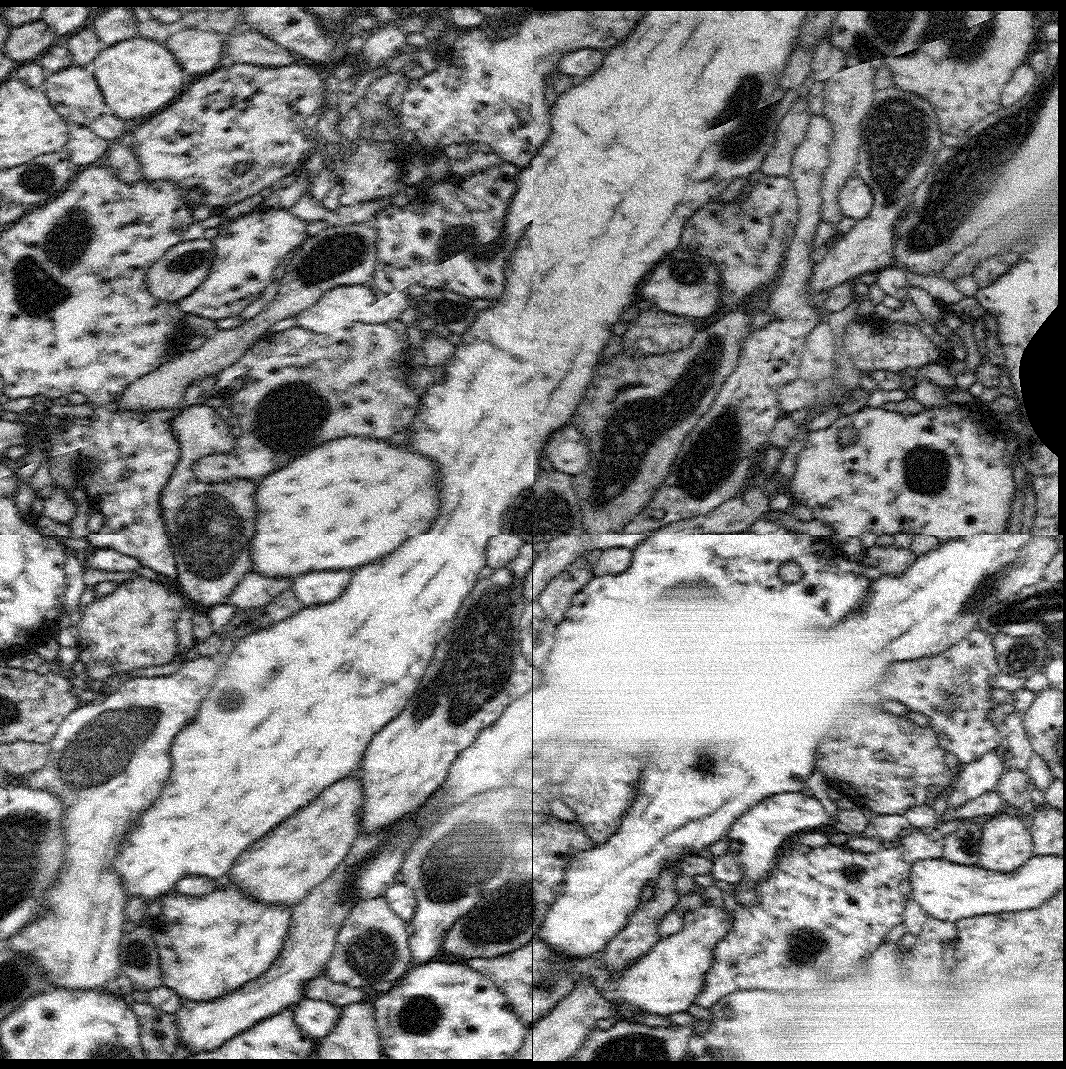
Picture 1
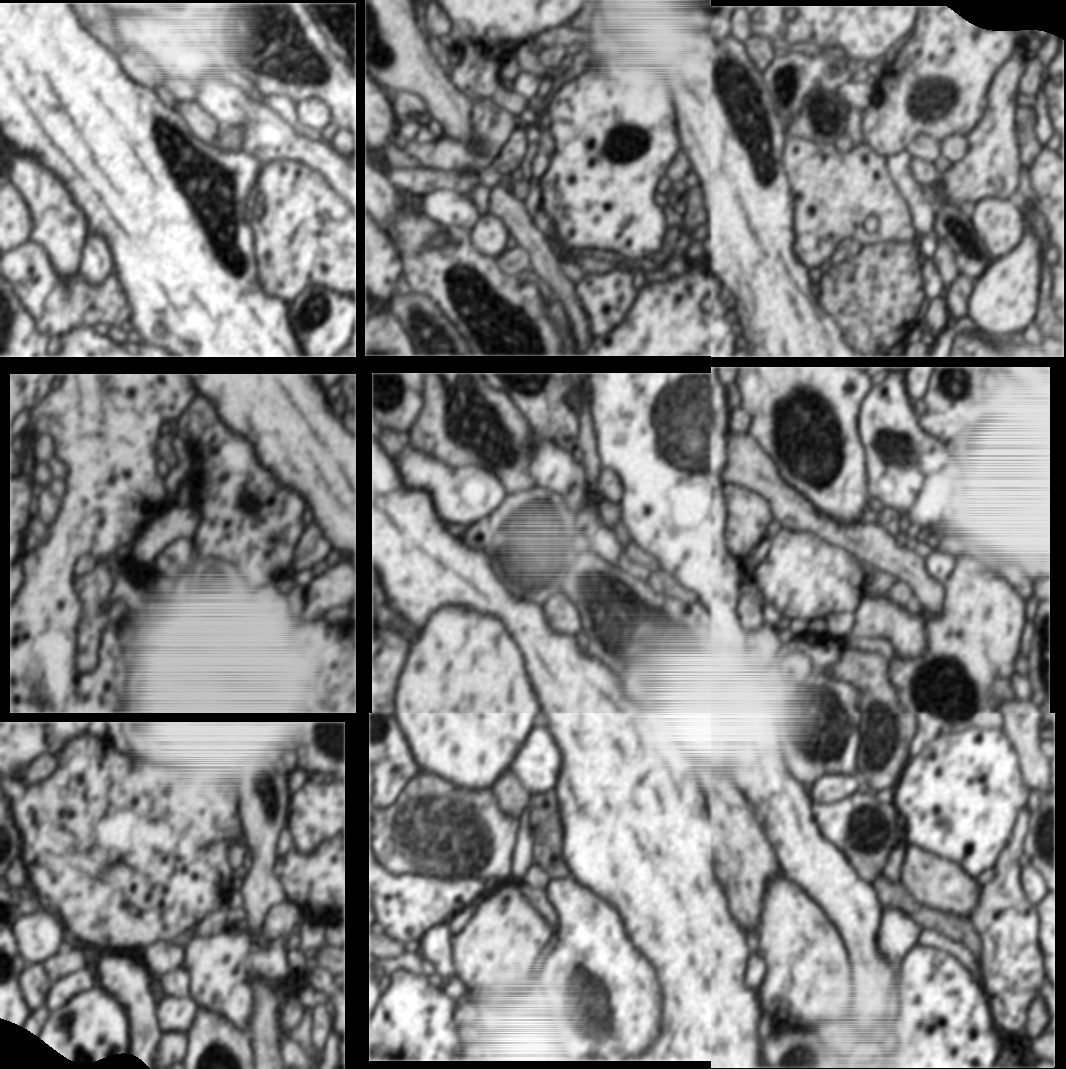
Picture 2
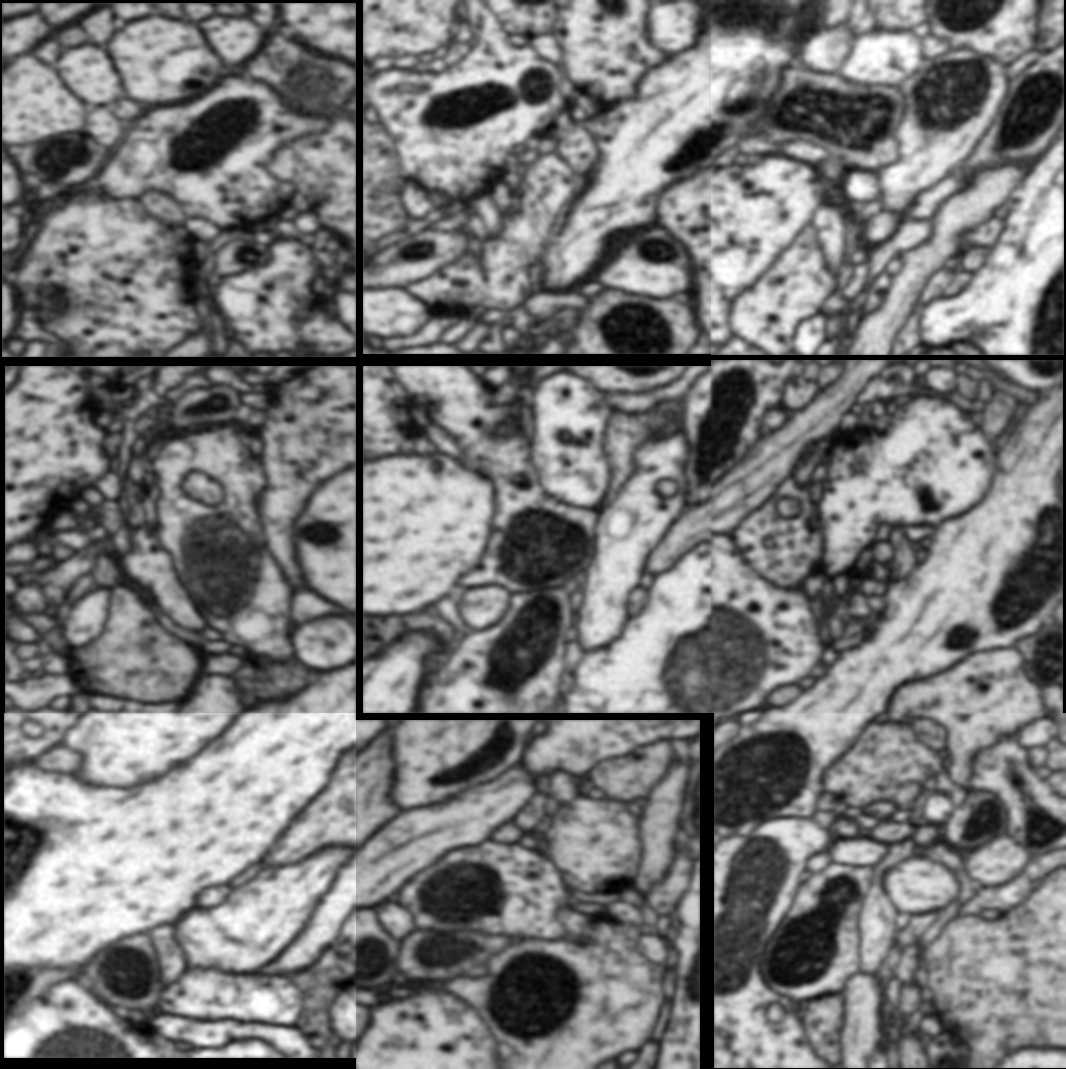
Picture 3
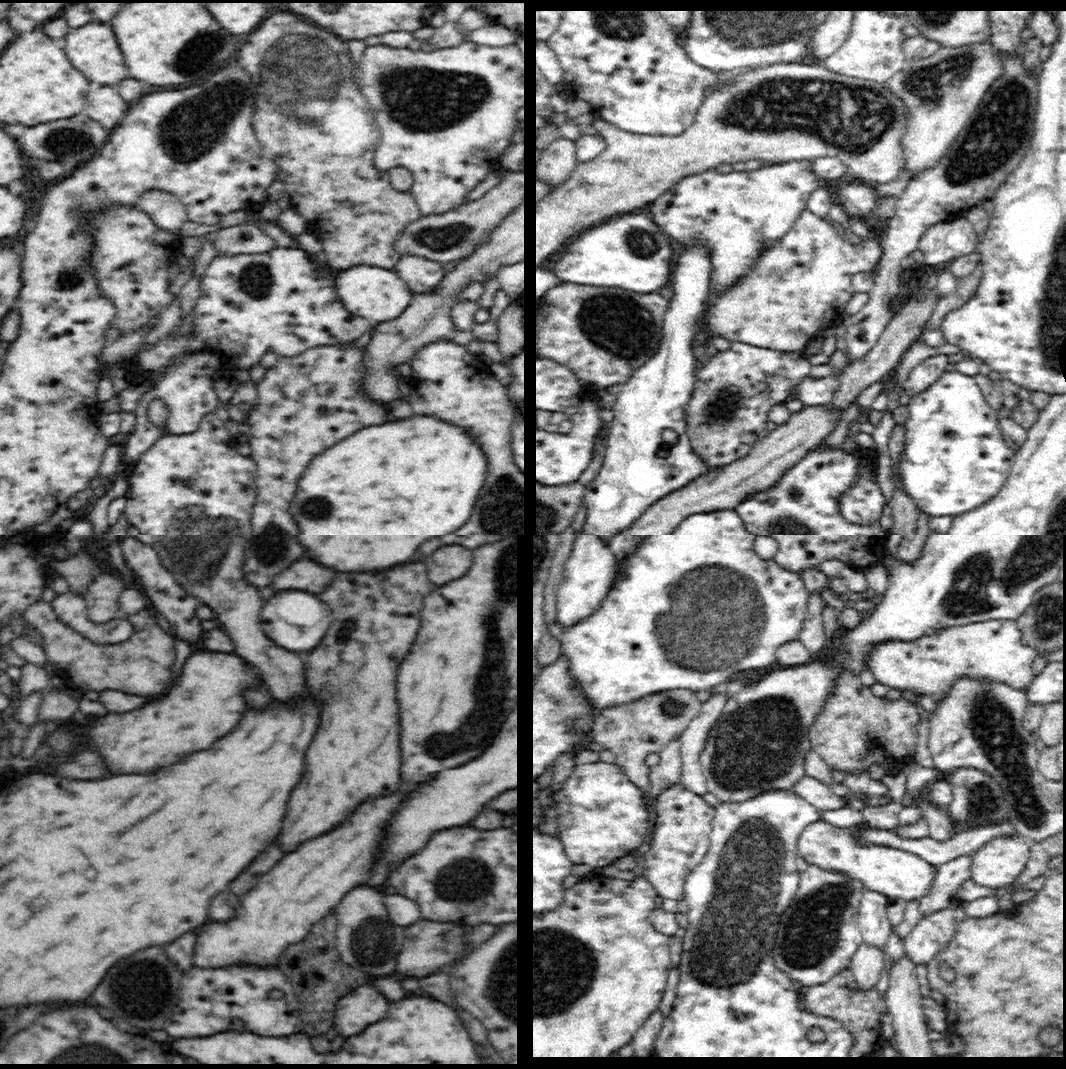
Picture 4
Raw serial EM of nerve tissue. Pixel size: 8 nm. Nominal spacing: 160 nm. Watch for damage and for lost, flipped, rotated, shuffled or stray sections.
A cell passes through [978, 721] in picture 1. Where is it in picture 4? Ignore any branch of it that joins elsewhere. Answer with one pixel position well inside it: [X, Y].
[992, 649]

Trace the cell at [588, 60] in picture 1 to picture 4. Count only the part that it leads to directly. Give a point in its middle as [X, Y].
[744, 22]

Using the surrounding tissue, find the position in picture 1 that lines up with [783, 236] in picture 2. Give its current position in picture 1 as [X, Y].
[904, 655]

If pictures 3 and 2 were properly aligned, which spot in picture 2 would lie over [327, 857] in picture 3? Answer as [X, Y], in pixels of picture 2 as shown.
[760, 844]

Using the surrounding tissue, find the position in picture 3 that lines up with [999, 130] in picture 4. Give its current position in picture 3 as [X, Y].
[1029, 125]

